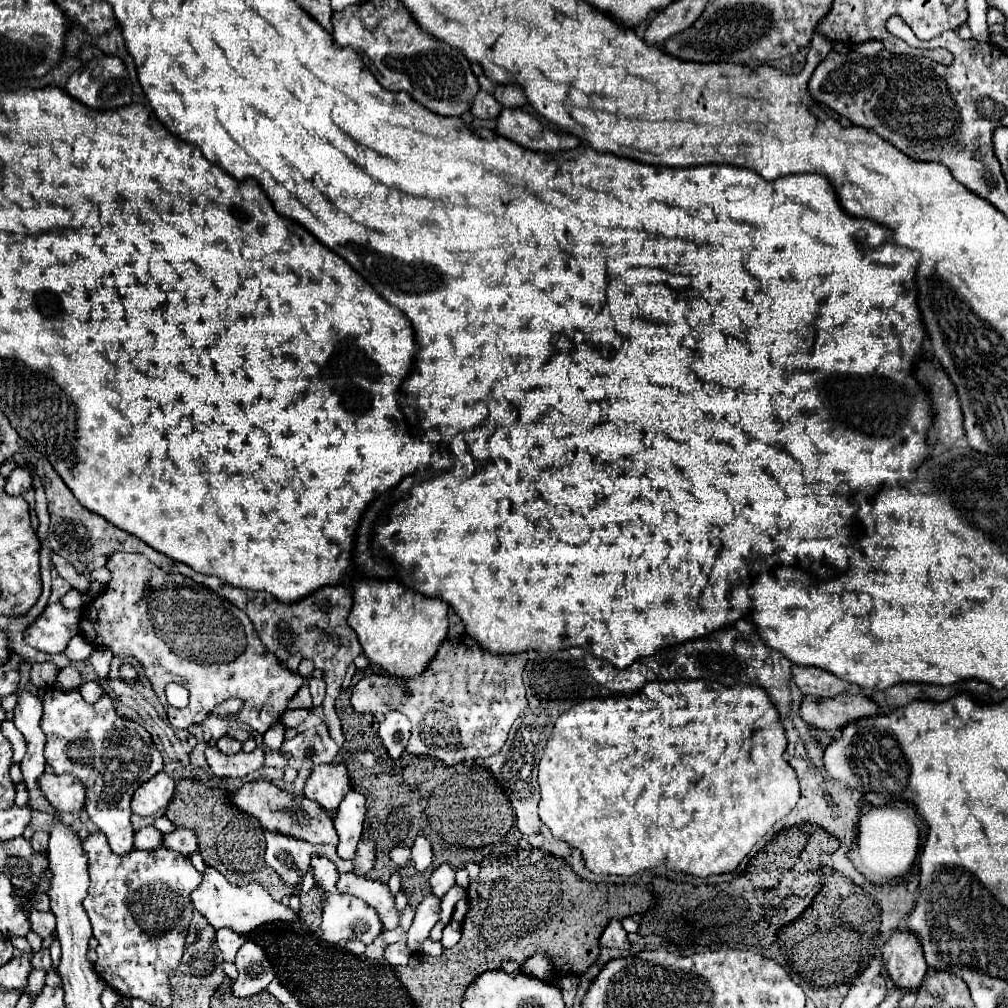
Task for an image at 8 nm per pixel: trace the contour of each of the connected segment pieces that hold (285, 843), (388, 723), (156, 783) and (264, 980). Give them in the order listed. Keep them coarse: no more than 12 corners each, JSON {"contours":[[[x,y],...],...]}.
{"contours":[[[265,833],[265,863],[297,895],[311,859],[325,856],[340,874],[352,872],[333,845],[311,845]],[[389,711],[379,725],[391,759],[399,759],[411,735],[409,719]],[[157,773],[143,783],[131,801],[137,815],[165,809],[175,781]],[[247,941],[235,959],[233,995],[267,989],[275,973],[263,949]]]}

